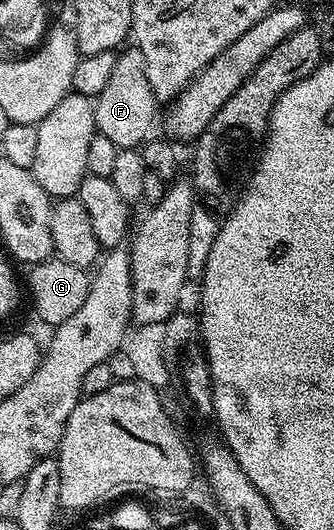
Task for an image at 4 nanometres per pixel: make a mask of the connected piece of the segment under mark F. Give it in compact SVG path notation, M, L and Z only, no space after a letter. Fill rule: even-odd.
M127 45L115 56L113 74L101 93L94 96L95 130L98 134L109 137L113 145L121 149L135 149L148 142L152 134L151 126L155 123L155 107L157 100L149 85L149 77L145 74L145 56L141 49Z

